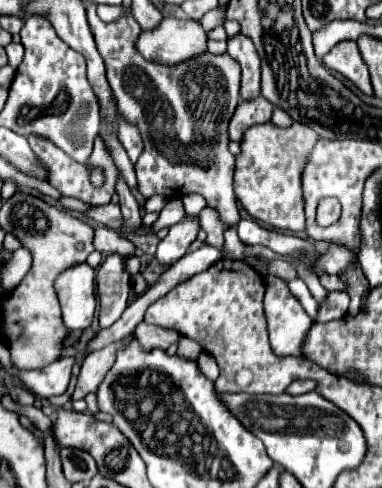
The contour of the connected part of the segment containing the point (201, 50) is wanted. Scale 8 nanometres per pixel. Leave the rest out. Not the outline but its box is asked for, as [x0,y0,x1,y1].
[137,18,207,66]

